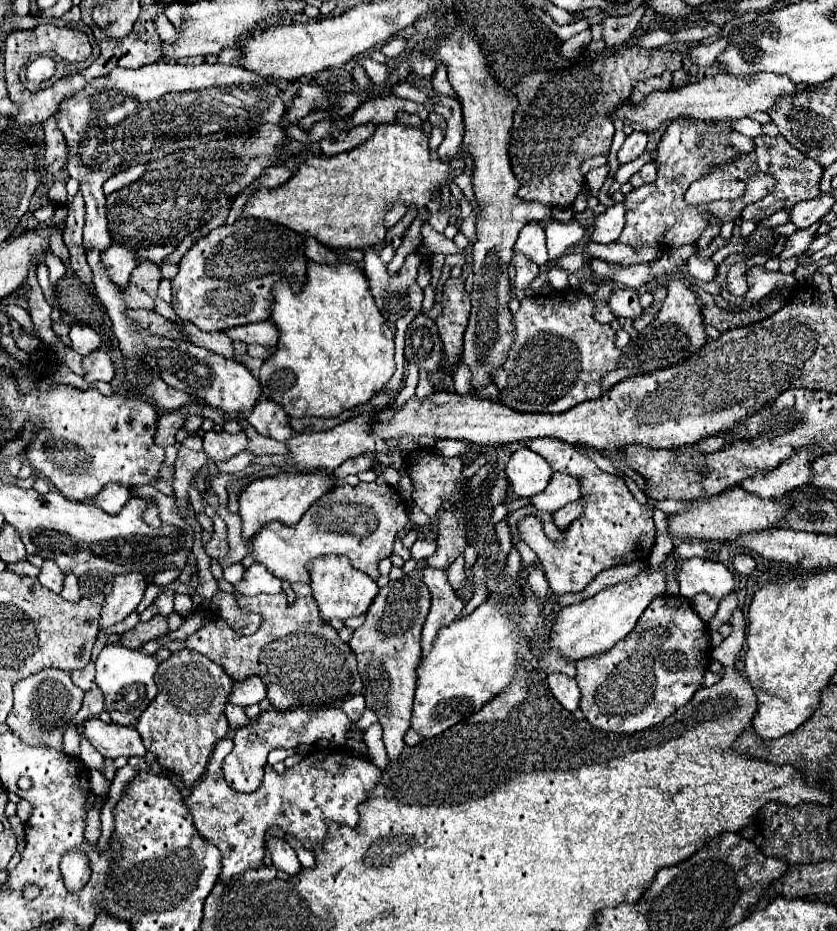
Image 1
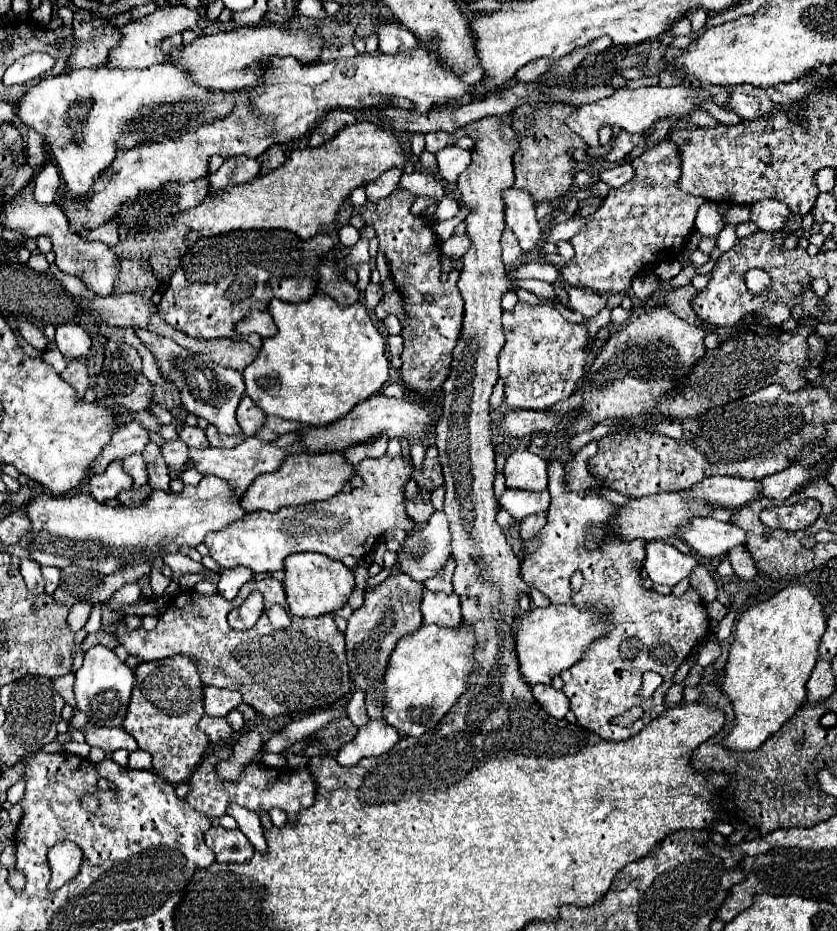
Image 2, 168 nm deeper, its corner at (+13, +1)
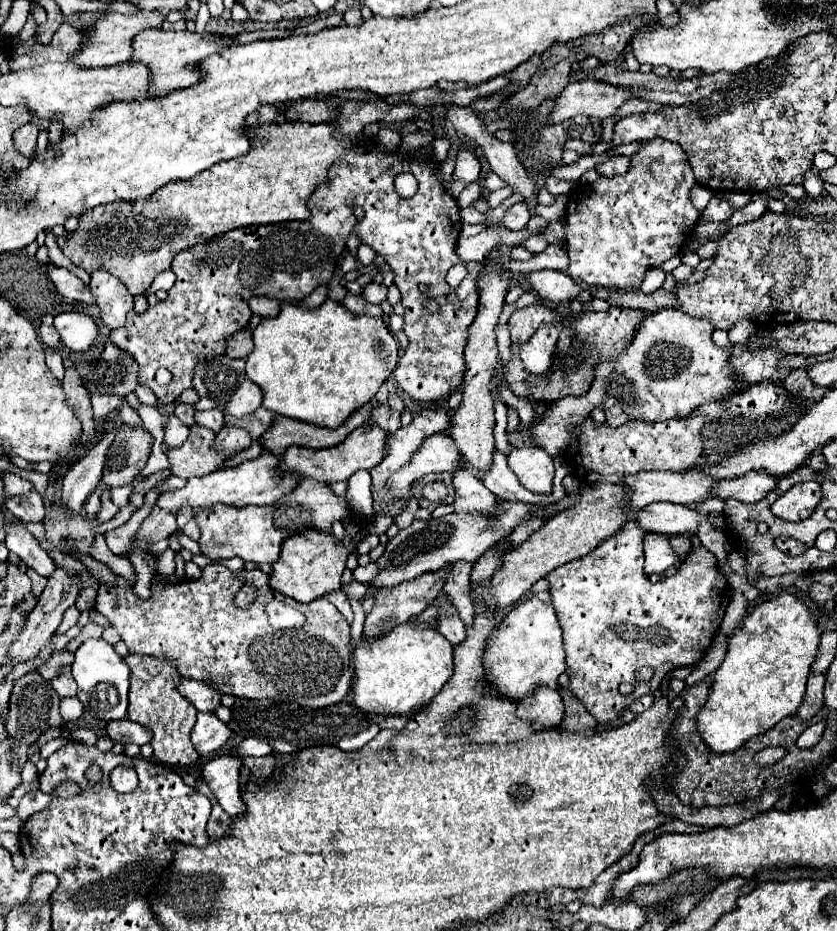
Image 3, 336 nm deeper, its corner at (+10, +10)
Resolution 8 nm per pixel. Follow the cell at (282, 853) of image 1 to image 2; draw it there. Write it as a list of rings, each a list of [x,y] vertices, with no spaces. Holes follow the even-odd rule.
[[[230,804],[226,808],[226,814],[232,816],[238,824],[238,830],[252,842],[252,846],[258,850],[258,852],[266,852],[266,840],[264,840],[264,830],[262,830],[262,824],[260,824],[260,818],[256,812],[248,810],[248,808],[242,808],[238,804]]]

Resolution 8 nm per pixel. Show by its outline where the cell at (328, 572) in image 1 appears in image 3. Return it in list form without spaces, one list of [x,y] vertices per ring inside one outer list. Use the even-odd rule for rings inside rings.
[[[307,531],[289,537],[287,541],[283,541],[281,555],[273,563],[269,585],[299,603],[311,603],[315,599],[325,597],[327,593],[341,589],[341,575],[345,571],[347,557],[349,557],[349,549],[337,539],[333,539],[331,533]]]

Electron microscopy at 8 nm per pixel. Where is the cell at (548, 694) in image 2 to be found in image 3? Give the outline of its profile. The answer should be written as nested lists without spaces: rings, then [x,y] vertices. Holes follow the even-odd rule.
[[[537,687],[537,691],[531,693],[527,699],[519,701],[517,707],[517,717],[533,721],[537,729],[559,725],[563,715],[565,715],[565,705],[559,695],[559,689],[551,687]]]

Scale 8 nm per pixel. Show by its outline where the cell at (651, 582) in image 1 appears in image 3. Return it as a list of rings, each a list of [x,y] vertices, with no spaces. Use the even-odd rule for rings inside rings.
[[[533,595],[513,607],[487,641],[483,661],[487,667],[485,679],[497,687],[499,693],[515,701],[525,699],[539,685],[557,687],[557,679],[561,671],[565,671],[565,649],[563,629],[553,605],[545,605]]]

